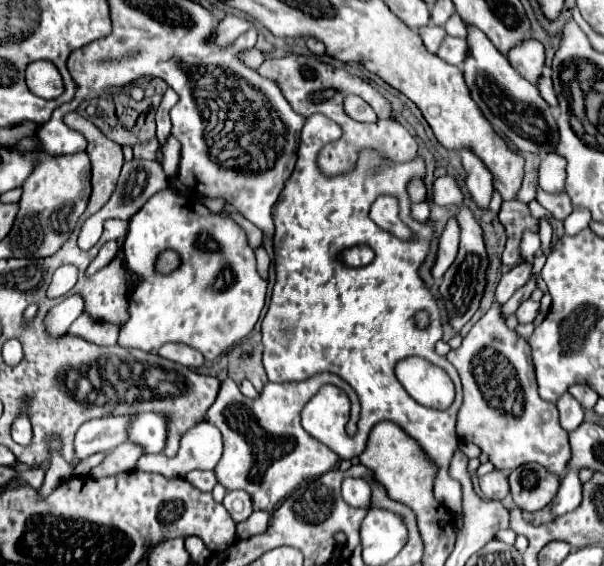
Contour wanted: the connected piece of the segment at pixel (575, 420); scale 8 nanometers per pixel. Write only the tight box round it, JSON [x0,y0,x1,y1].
[556,393,584,431]

